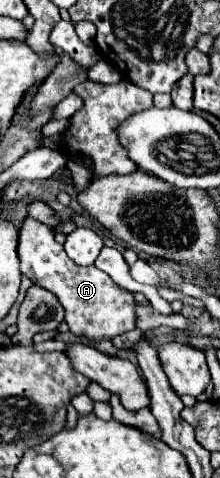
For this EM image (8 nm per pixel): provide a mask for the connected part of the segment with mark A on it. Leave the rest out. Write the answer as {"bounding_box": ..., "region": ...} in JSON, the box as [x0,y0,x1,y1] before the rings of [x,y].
{"bounding_box":[18,217,136,341],"region":[[[24,217],[18,231],[18,257],[22,275],[26,275],[34,285],[58,297],[66,311],[66,323],[74,335],[84,335],[90,341],[102,341],[114,339],[116,335],[122,335],[136,327],[136,307],[132,293],[118,287],[110,275],[98,267],[80,267],[72,263],[64,247],[54,239],[54,231],[48,225],[32,217]]]}

